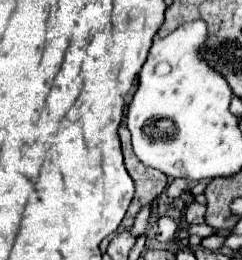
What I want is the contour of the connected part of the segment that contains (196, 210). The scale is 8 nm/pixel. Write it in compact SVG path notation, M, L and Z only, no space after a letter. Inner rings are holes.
M192 200L190 204L184 206L184 218L190 224L204 224L204 214L206 214L206 204Z

